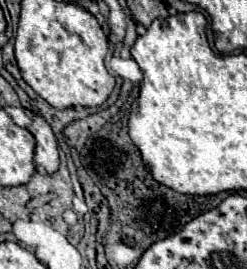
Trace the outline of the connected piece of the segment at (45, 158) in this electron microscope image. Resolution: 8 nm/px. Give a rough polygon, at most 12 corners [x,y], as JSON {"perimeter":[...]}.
{"perimeter":[[43,116],[29,132],[37,140],[35,164],[47,174],[59,170],[57,138]]}

